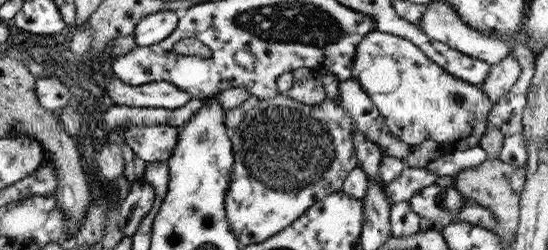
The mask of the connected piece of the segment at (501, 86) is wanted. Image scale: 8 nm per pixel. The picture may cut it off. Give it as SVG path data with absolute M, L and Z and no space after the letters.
M508 54L500 63L492 65L488 78L480 87L488 95L488 99L492 99L496 104L496 101L513 87L520 76L520 72L522 72L520 63Z

